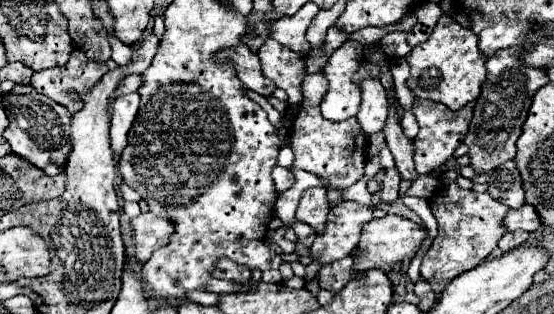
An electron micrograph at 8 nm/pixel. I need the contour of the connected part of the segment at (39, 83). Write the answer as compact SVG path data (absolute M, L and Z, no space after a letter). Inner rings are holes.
M74 50L64 66L36 72L30 86L36 88L36 92L52 98L54 102L60 102L74 114L84 106L84 102L76 102L66 90L74 88L78 94L86 94L100 82L106 72L106 64L90 60L82 50Z

